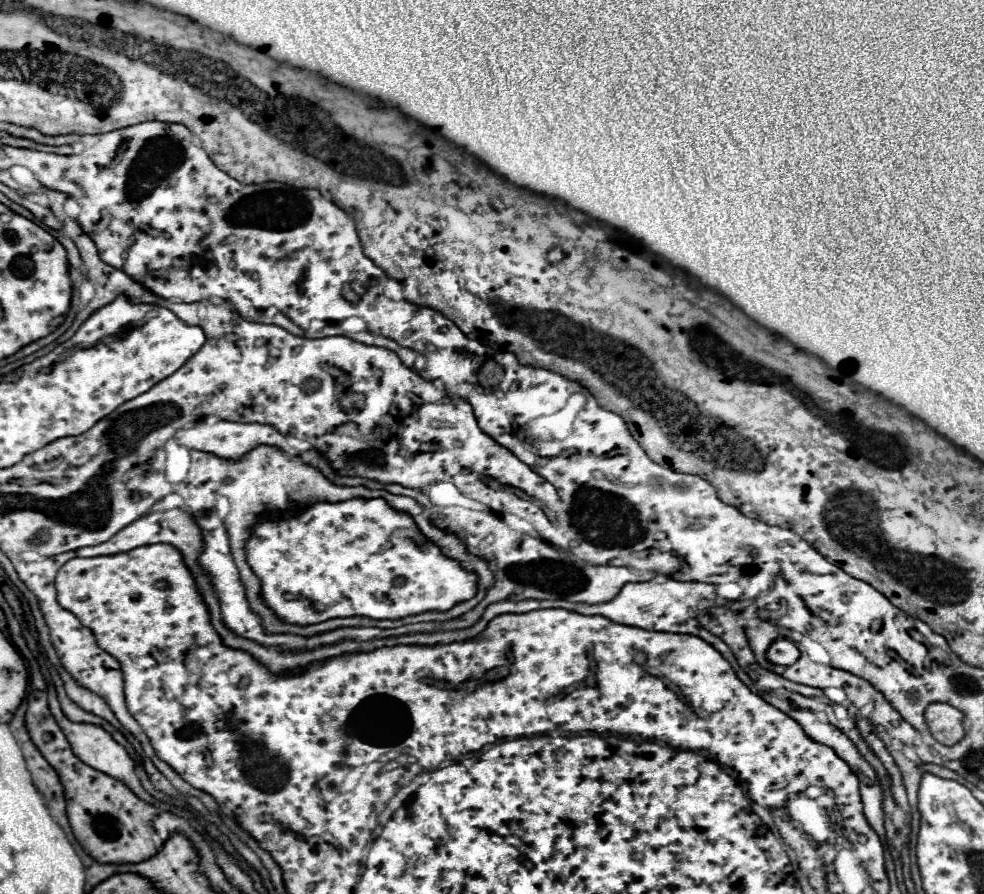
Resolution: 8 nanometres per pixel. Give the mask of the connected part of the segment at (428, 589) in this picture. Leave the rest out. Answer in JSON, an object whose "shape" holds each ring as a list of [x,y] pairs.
{"shape":[[[351,498],[343,502],[313,502],[299,514],[285,518],[281,512],[265,512],[251,526],[251,536],[245,544],[247,564],[261,580],[261,598],[277,604],[279,598],[295,598],[311,604],[315,624],[329,618],[365,616],[375,620],[399,620],[421,612],[447,612],[459,602],[467,602],[477,592],[477,576],[449,558],[443,550],[425,538],[409,512],[391,508],[383,498]]]}

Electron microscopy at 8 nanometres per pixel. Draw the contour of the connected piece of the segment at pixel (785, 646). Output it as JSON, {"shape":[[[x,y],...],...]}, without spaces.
{"shape":[[[777,640],[771,644],[769,652],[767,652],[767,658],[773,662],[773,664],[781,664],[781,666],[789,666],[789,664],[795,664],[799,660],[801,652],[797,650],[797,646],[791,642],[791,640]]]}

